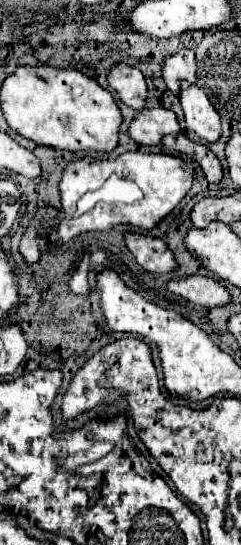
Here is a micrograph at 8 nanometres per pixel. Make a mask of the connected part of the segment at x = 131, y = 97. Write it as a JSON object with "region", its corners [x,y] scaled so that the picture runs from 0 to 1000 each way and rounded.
{"region":[[[485,117],[452,136],[452,158],[485,169],[485,176],[519,194],[568,206],[602,198],[610,154],[585,128],[527,117]]]}

